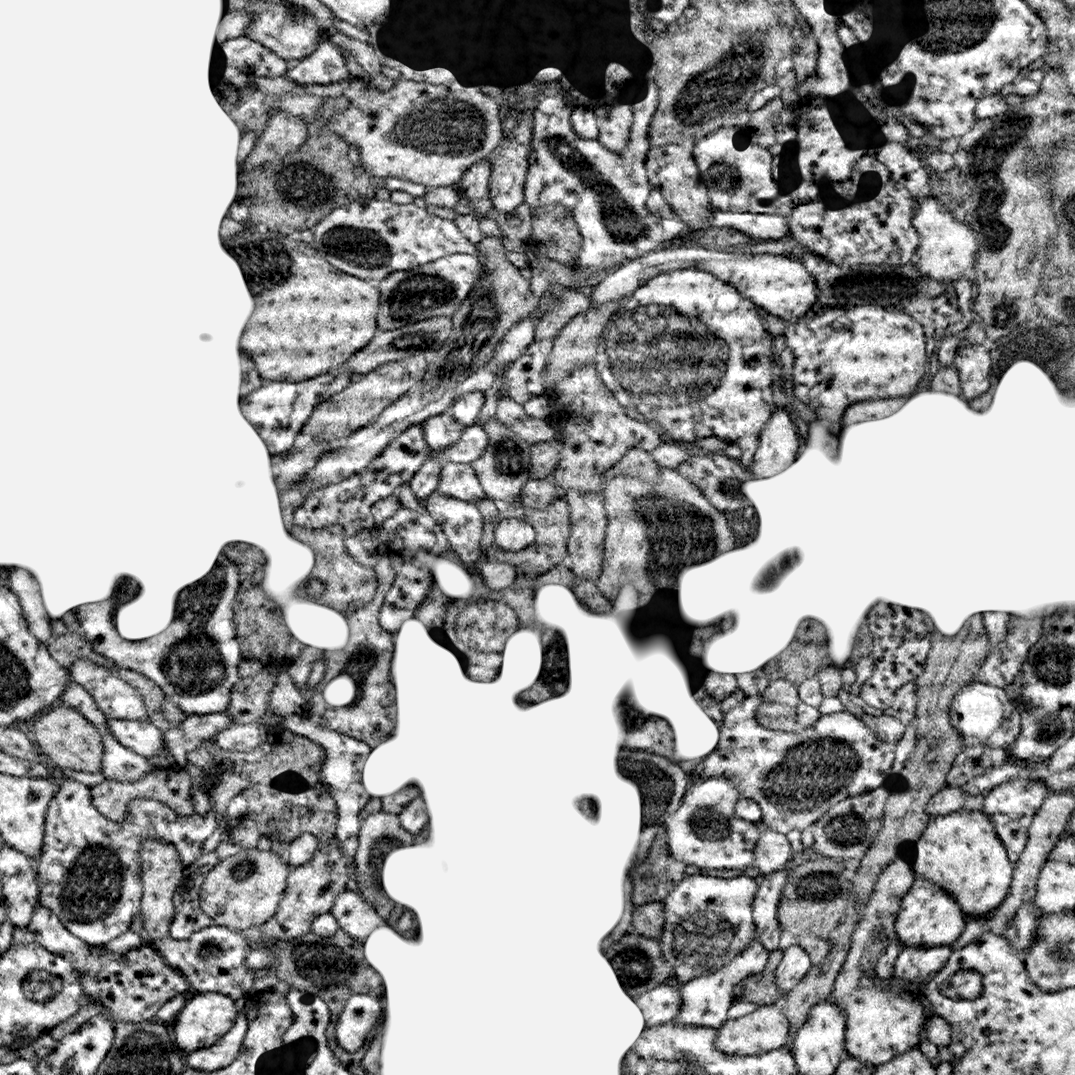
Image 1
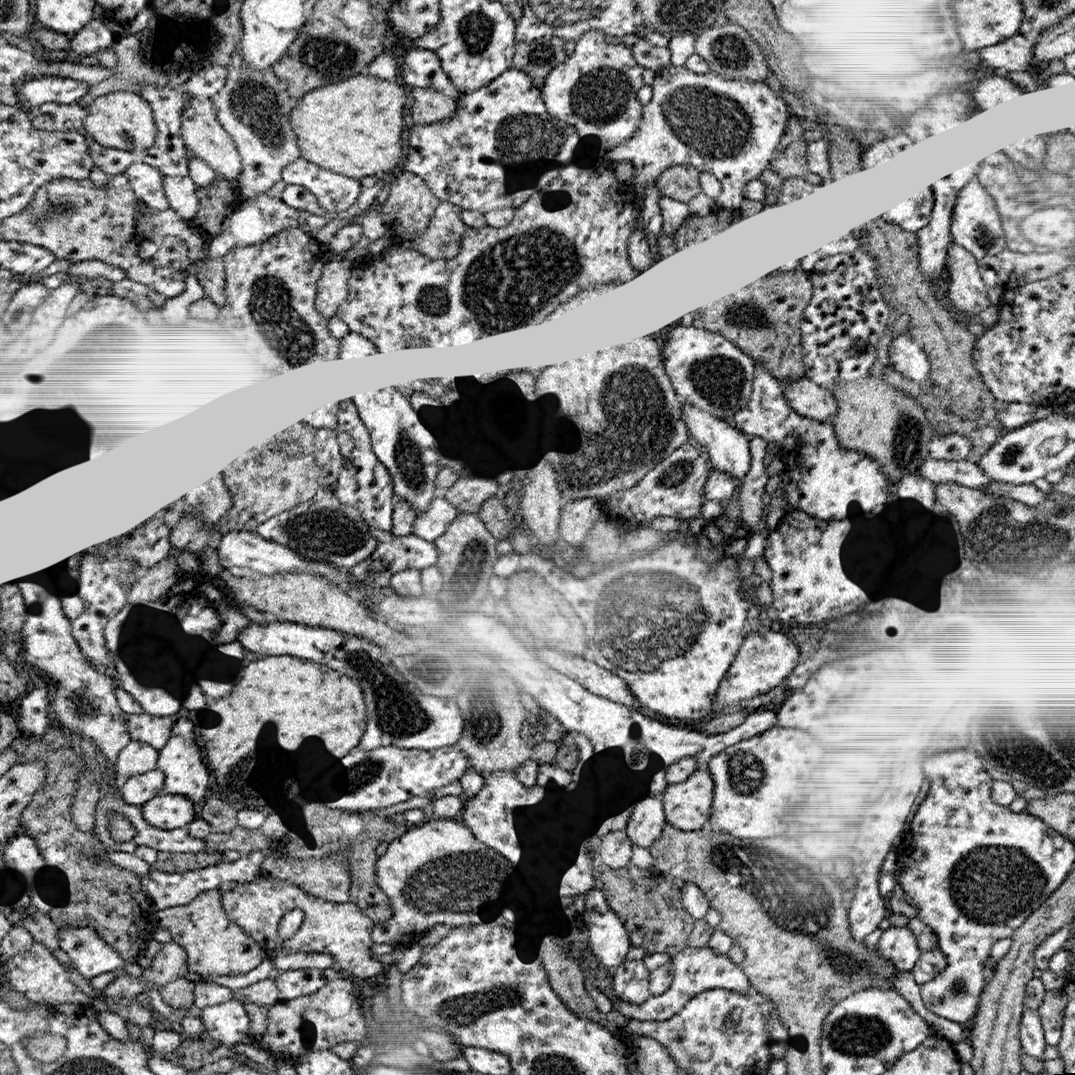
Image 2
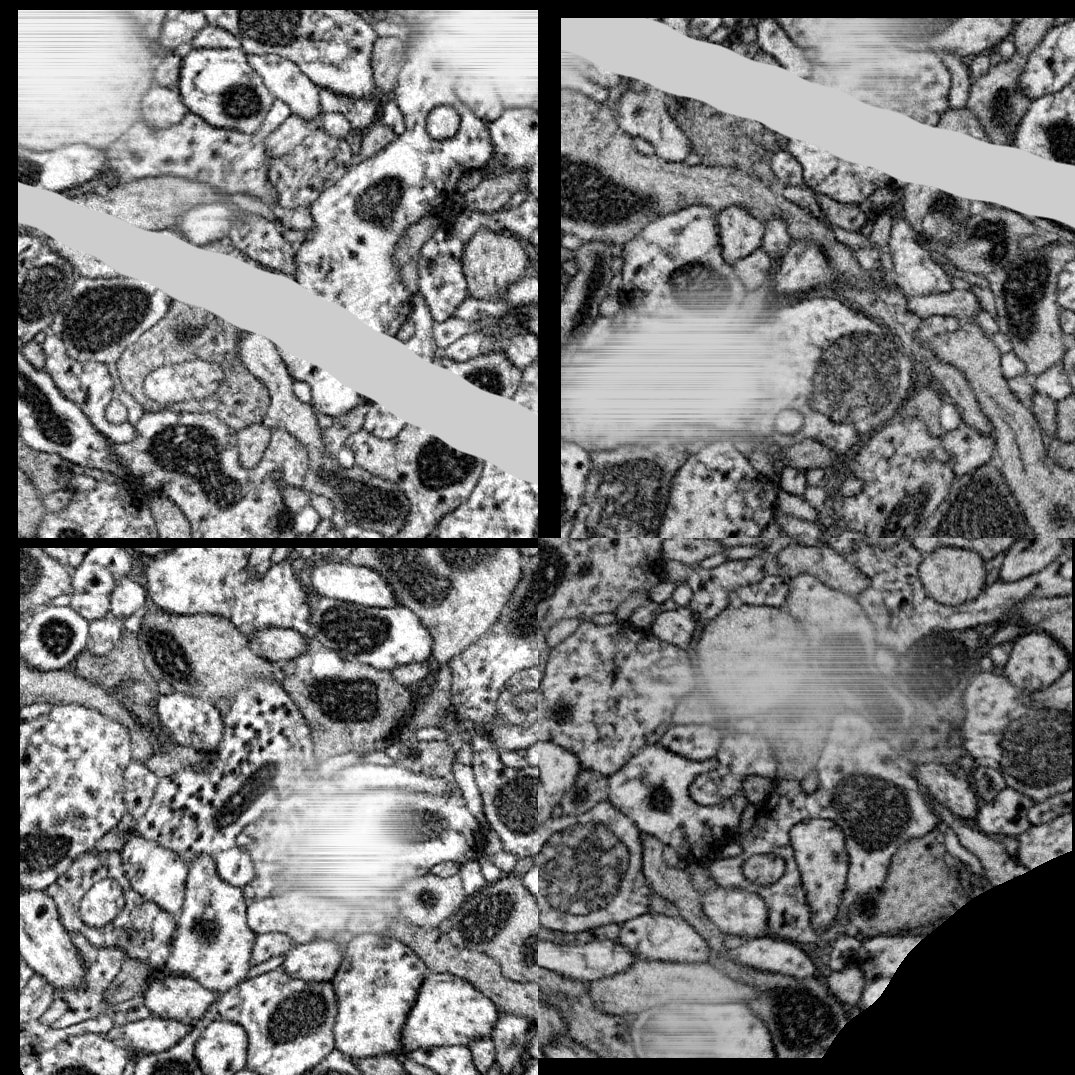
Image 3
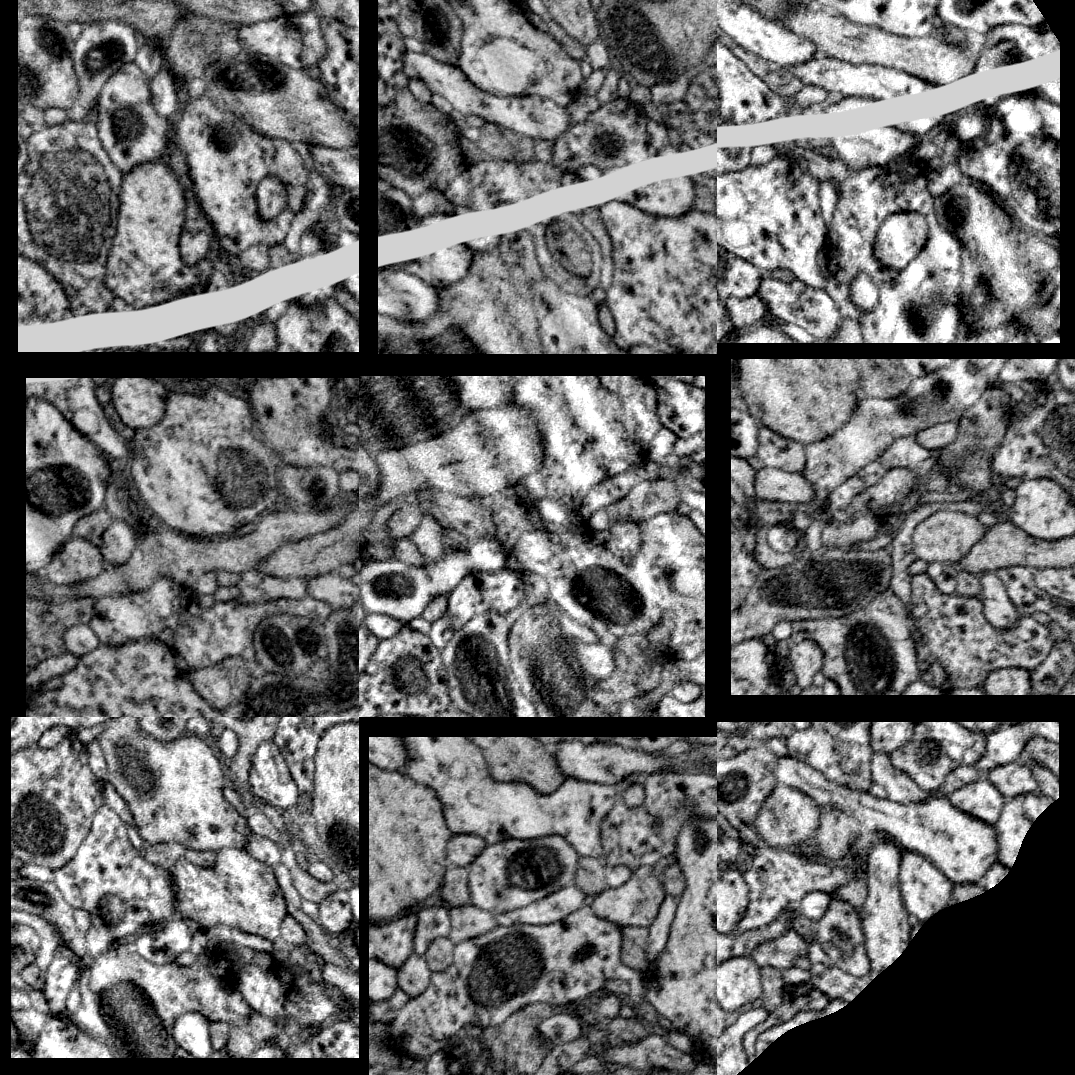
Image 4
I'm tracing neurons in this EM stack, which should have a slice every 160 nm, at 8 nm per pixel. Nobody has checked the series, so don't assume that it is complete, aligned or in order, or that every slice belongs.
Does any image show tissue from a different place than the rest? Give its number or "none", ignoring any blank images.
none

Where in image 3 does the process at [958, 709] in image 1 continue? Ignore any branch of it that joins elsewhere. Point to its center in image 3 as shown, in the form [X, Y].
[234, 864]

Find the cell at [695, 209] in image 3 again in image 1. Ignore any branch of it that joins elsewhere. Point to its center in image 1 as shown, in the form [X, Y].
[737, 176]

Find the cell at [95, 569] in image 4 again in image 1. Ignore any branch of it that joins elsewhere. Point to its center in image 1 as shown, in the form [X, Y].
[672, 171]

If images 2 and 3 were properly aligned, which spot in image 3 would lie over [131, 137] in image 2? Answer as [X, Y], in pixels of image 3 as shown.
[922, 555]

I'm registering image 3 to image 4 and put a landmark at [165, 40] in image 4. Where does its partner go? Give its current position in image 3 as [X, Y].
[110, 663]

